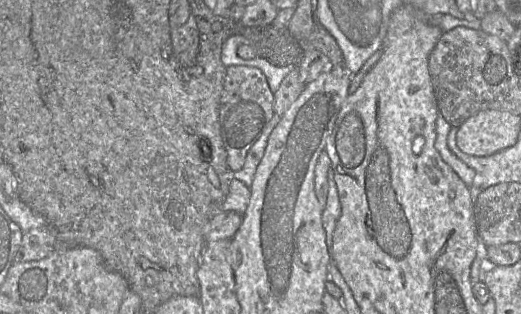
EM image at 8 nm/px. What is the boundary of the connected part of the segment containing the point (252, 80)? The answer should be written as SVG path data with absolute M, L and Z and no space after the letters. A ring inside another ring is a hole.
M233 65L226 68L223 91L220 98L219 123L227 165L232 172L244 166L246 155L258 140L274 113L274 94L264 73L251 66Z

